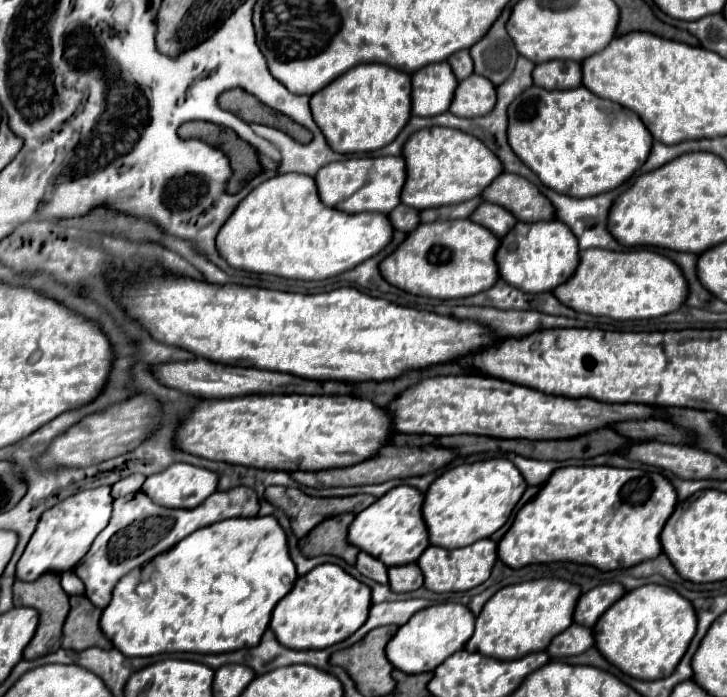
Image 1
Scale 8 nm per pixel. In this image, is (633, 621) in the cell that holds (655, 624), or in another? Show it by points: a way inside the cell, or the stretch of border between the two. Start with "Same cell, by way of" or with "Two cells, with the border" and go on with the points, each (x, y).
Same cell, by way of (637, 619)

